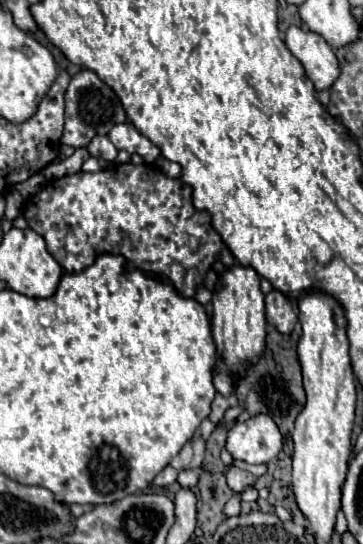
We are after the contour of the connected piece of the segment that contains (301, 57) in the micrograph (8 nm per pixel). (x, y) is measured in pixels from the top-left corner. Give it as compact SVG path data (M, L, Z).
M290 26L284 34L284 44L304 66L306 76L312 80L318 92L330 88L332 82L340 76L338 58L332 46L306 26Z

